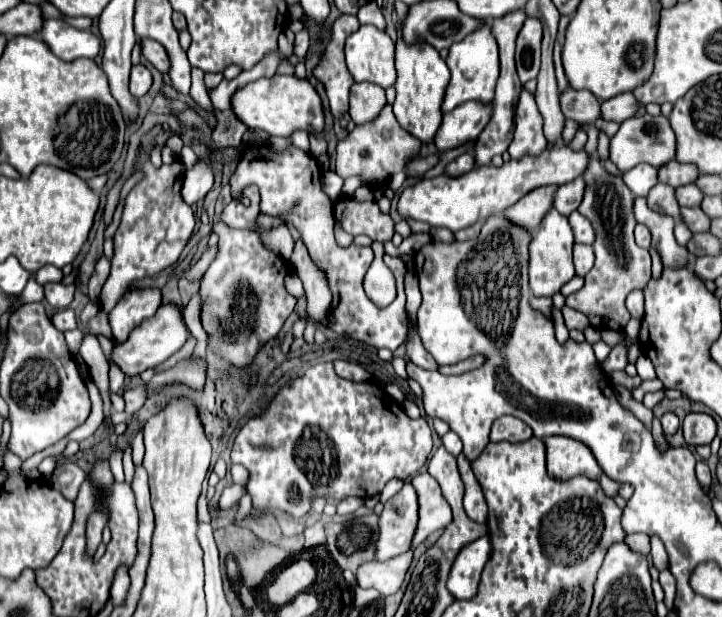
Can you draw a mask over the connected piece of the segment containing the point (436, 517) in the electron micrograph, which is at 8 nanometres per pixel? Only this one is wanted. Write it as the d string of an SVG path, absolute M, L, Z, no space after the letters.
M425 471L425 473L415 475L411 479L411 483L413 483L415 491L417 491L417 501L419 501L419 523L417 523L417 531L413 535L413 541L411 541L411 549L415 549L435 529L447 527L453 517L451 507L445 501L437 479L433 479Z

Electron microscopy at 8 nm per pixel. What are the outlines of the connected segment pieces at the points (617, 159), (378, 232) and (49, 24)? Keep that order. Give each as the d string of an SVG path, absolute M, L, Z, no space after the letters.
M645 113L643 117L637 119L631 117L623 121L621 129L611 137L609 143L609 161L615 163L621 173L629 171L639 163L649 163L653 167L659 167L661 163L667 163L671 159L675 159L675 135L673 129L669 127L669 119L663 115L651 117Z
M341 197L335 203L335 219L341 221L343 229L351 235L367 235L373 241L391 241L394 222L389 215L381 213L375 201L355 203L351 197Z
M43 19L37 37L49 47L53 55L63 61L73 61L79 57L97 57L101 49L101 39L91 31L75 29L61 19Z

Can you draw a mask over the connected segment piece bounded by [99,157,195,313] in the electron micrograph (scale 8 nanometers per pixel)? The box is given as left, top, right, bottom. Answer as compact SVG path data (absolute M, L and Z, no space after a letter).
M177 157L171 165L161 165L159 169L155 169L151 161L145 161L141 165L141 173L143 179L129 191L121 223L113 235L111 273L99 299L99 309L105 313L109 313L123 293L129 291L131 281L143 279L149 273L157 275L161 269L173 265L195 231L195 213L181 197L181 183L185 175L183 161Z

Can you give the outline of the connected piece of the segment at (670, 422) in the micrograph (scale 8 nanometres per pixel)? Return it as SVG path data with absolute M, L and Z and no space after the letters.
M663 413L661 425L663 425L663 433L665 435L673 435L673 433L677 433L677 429L679 429L681 423L679 423L679 419L677 419L675 413Z

